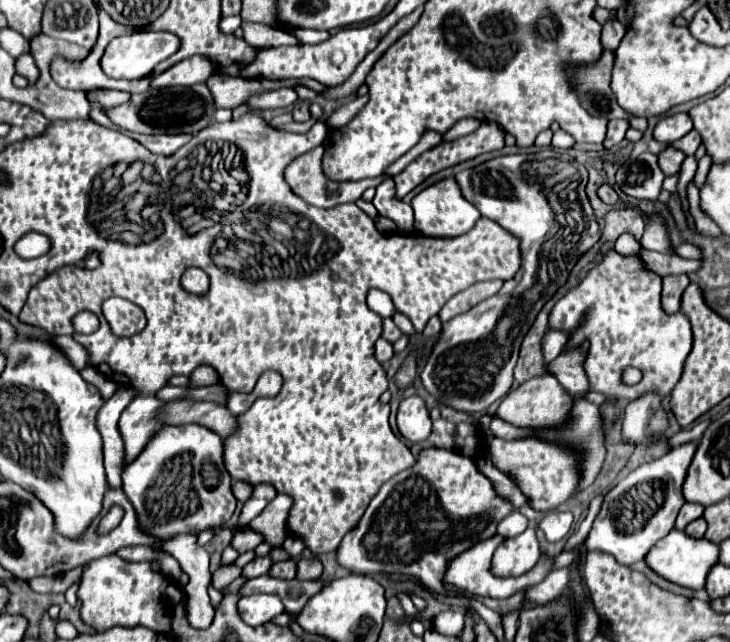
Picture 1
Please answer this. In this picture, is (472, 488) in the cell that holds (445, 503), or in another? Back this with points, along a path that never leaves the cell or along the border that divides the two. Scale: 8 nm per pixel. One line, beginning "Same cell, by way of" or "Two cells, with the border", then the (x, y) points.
Same cell, by way of (459, 497)

